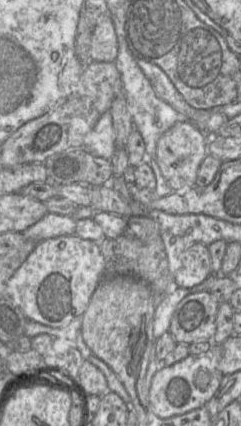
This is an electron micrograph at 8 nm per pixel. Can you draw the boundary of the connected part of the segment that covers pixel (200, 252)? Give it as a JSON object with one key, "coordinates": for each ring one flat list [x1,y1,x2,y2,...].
{"coordinates":[[195,243,181,254,181,266,173,275,177,287,192,288,212,274,211,258,207,245]]}

